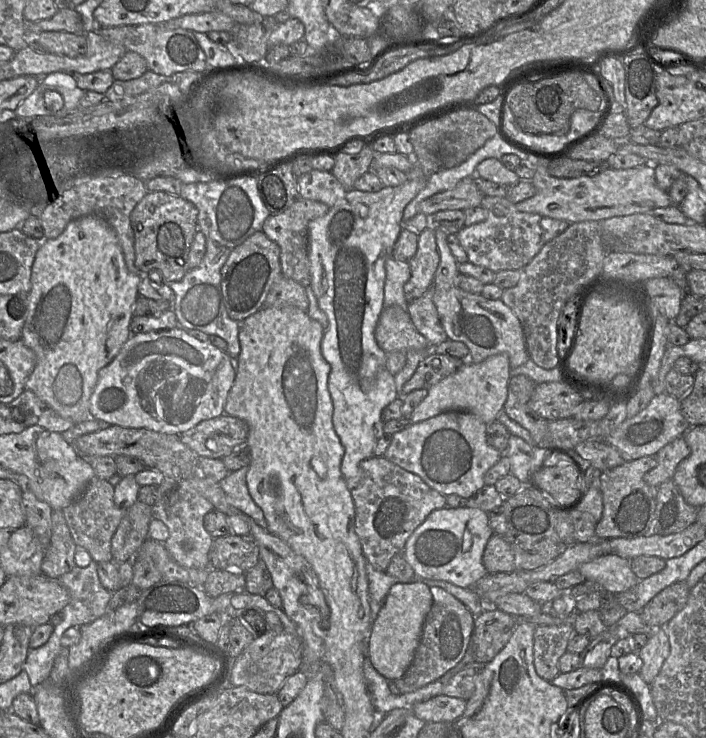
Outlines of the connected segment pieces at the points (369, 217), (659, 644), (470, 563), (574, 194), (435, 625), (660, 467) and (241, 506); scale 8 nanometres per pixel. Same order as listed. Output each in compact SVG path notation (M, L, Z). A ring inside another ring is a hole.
M427 176L407 180L395 187L384 187L378 192L352 189L322 217L309 223L309 260L311 287L320 309L328 318L328 326L321 342L321 353L331 371L328 389L333 402L333 426L344 446L341 472L349 490L361 480L360 463L373 456L378 439L384 434L382 410L399 397L395 378L386 366L387 353L376 342L375 329L384 309L385 262L392 256L394 245L402 229L403 210L409 201L426 187Z
M665 628L654 630L646 645L639 651L642 667L639 671L643 680L651 685L670 654L670 642Z
M447 506L428 515L406 541L403 553L415 574L421 578L443 580L462 588L471 588L488 574L483 564L483 554L493 534L487 512L468 506Z
M646 163L629 169L613 169L601 171L595 175L584 175L578 178L558 178L550 174L547 165L533 165L534 176L531 180L536 193L515 204L519 211L539 214L541 217L565 220L568 223L582 221L601 221L615 216L626 216L635 213L649 213L656 208L668 207L671 199L667 191L662 190L656 182L655 166Z
M432 586L431 592L433 604L426 617L414 660L404 675L394 680L402 694L414 692L454 668L464 658L471 642L476 617L463 602L445 589Z
M680 436L674 439L657 452L657 465L645 473L643 476L644 481L649 486L657 488L673 478L676 468L689 454L690 448L684 437Z
M249 465L230 472L230 474L219 482L225 492L227 501L242 513L254 519L263 529L267 529L267 521L262 509L254 502L249 494L246 475Z

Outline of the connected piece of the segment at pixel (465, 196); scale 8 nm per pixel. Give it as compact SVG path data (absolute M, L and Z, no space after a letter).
M465 177L450 190L442 191L422 200L418 206L418 213L430 218L441 210L465 210L480 205L484 198L473 177Z

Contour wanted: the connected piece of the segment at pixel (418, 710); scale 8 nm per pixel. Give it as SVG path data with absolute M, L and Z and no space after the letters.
M438 695L426 701L416 703L413 714L427 722L453 722L460 718L466 709L468 700Z

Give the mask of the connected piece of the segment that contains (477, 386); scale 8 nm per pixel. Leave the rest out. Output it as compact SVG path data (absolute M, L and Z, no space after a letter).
M506 353L489 356L480 363L466 362L456 373L431 386L427 397L413 411L410 424L419 423L445 412L469 412L484 423L492 423L503 409L508 395L510 363Z

